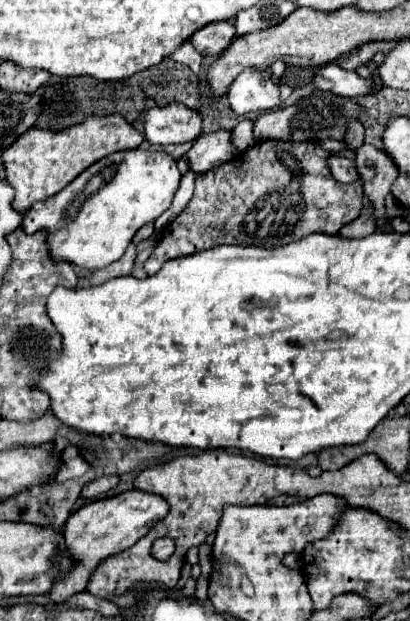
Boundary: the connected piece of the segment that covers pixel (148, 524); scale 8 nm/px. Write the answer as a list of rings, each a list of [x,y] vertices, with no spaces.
[[[132,489],[132,491],[124,491],[118,493],[114,497],[106,497],[94,503],[84,505],[82,509],[78,509],[74,515],[70,515],[70,519],[64,523],[64,537],[66,537],[66,545],[68,551],[72,551],[72,559],[78,561],[78,567],[74,567],[68,577],[60,579],[52,591],[50,591],[50,599],[54,603],[62,603],[66,601],[70,595],[80,593],[86,589],[88,585],[88,577],[90,573],[96,569],[96,565],[118,553],[124,551],[128,547],[132,547],[138,539],[142,539],[160,519],[164,519],[168,515],[170,507],[166,503],[164,497],[154,495],[154,493],[146,493],[140,489]]]

